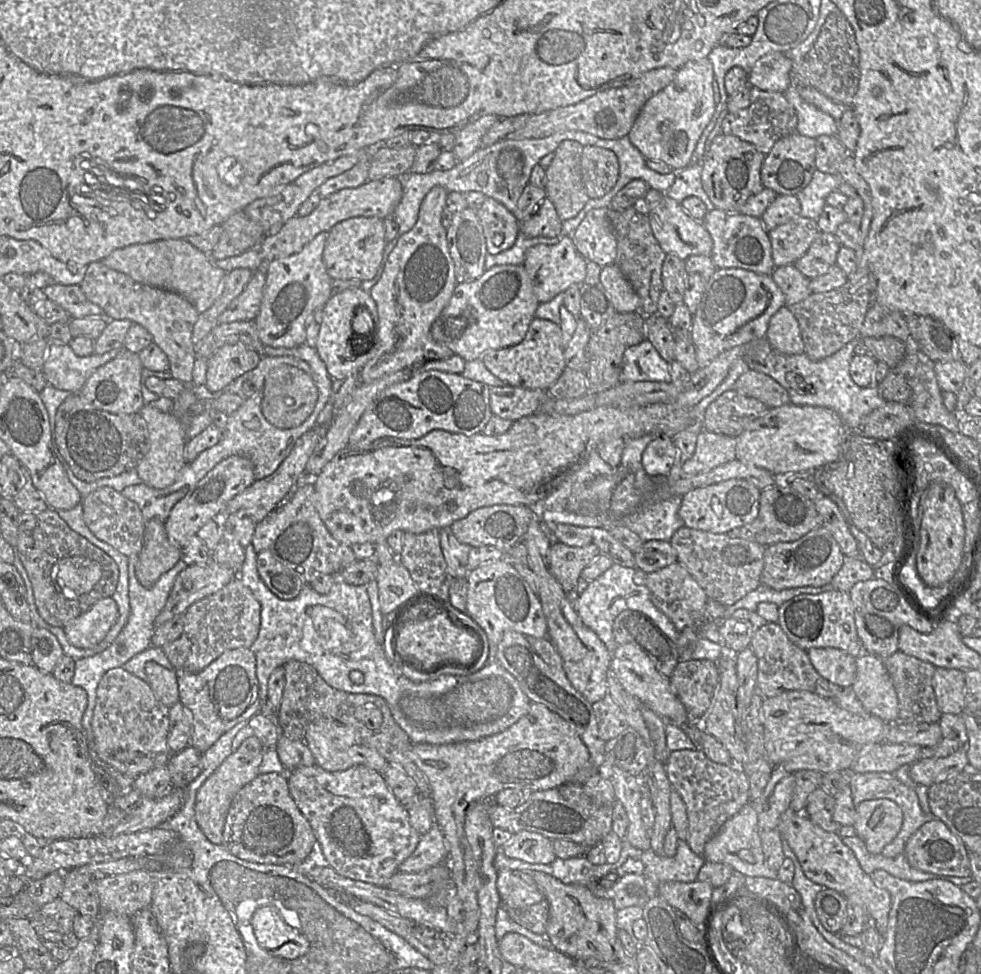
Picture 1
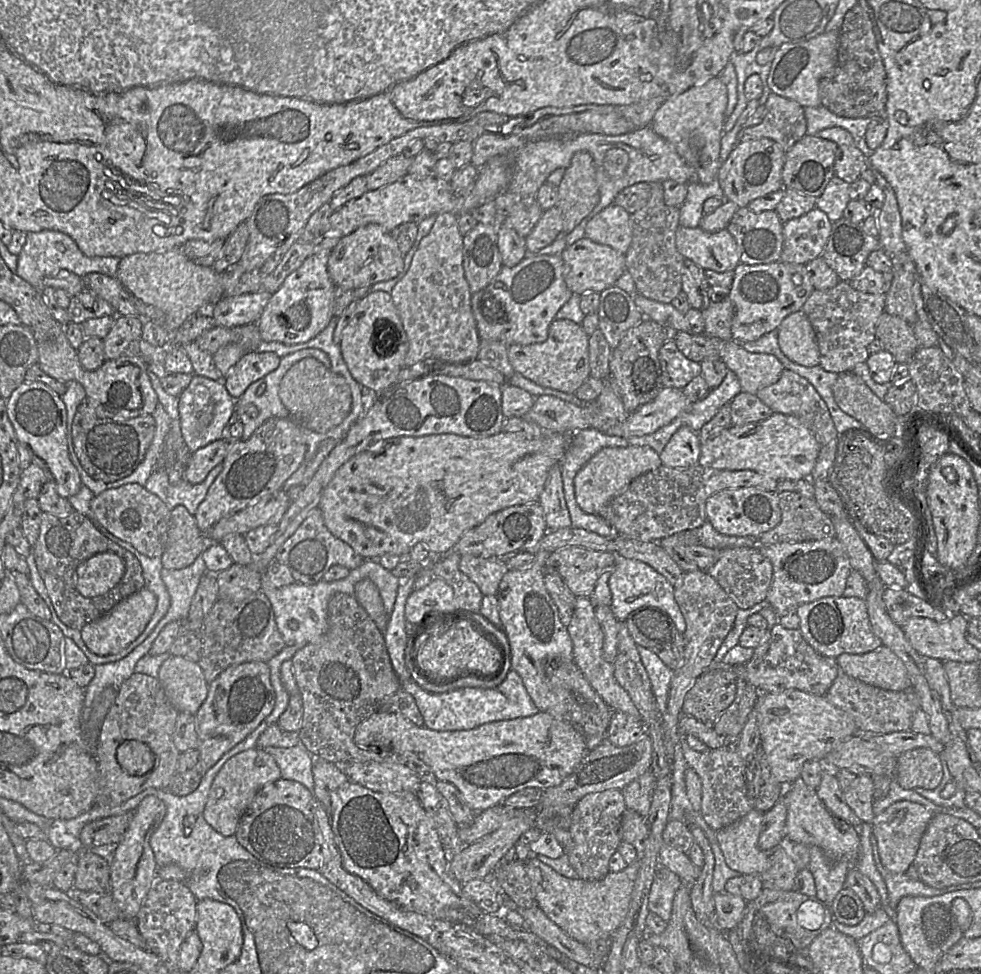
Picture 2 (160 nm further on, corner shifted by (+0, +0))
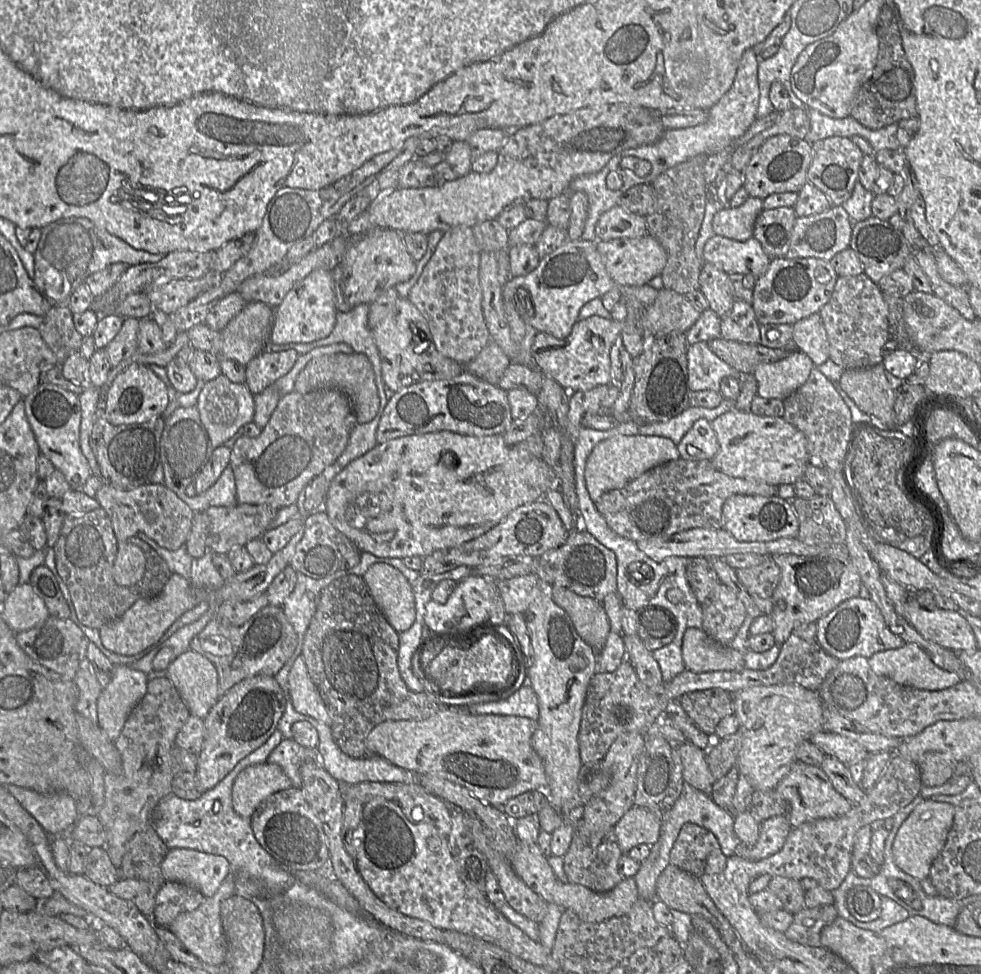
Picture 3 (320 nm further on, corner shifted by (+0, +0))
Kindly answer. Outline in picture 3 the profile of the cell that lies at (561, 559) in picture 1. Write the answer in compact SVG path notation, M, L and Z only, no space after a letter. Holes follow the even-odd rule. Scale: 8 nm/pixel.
M584 529L569 534L566 542L536 559L535 575L544 586L562 586L583 597L598 602L616 592L617 562L615 554Z

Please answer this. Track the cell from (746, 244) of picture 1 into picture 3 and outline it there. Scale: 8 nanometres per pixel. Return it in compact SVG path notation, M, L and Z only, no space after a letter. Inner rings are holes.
M792 207L763 210L757 217L753 238L771 259L783 257L790 245L797 217Z

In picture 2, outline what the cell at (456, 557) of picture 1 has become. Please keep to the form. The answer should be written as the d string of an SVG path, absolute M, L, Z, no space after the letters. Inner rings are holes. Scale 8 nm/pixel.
M460 556L459 569L481 590L483 595L496 596L499 583L509 570L499 557Z

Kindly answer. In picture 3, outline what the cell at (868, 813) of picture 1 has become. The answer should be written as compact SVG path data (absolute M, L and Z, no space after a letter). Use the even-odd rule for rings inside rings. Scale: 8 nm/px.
M927 799L918 804L902 823L894 839L892 851L897 867L919 881L928 878L933 861L945 845L954 813L955 806L950 803Z

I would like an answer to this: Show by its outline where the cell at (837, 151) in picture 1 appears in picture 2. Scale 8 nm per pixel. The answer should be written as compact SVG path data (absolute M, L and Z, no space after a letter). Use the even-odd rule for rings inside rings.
M854 145L838 147L834 163L836 177L850 184L864 177L869 167L868 158Z

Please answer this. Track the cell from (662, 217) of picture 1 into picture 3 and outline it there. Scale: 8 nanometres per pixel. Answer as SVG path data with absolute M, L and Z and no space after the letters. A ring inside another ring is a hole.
M717 235L706 242L703 258L705 263L713 264L728 275L750 274L755 278L761 277L771 262L756 239L742 242Z

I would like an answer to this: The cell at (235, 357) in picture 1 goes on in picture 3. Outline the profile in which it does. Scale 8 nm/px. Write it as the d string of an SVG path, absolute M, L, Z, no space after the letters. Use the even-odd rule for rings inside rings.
M295 350L261 351L245 365L245 385L253 394L261 394L267 387L286 375L294 366L299 353Z

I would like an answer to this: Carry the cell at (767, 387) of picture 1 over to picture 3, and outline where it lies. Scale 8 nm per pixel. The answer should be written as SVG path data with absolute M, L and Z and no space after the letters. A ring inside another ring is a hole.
M816 367L807 381L783 400L783 419L800 430L811 446L814 461L825 469L843 469L850 441L854 433L851 411L839 395L835 385Z

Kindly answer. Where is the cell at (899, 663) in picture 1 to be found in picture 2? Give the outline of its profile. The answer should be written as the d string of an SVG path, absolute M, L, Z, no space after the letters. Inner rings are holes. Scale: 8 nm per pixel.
M885 646L865 654L841 654L835 660L840 672L866 684L891 691L911 689L904 663Z

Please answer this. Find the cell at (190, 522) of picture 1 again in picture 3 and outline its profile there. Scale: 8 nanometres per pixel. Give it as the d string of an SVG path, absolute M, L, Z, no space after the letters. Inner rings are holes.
M324 388L304 394L293 390L284 395L260 435L242 436L231 449L229 466L235 476L238 505L268 505L278 510L296 504L305 486L344 452L350 434L357 424L359 423L349 397L337 388Z

